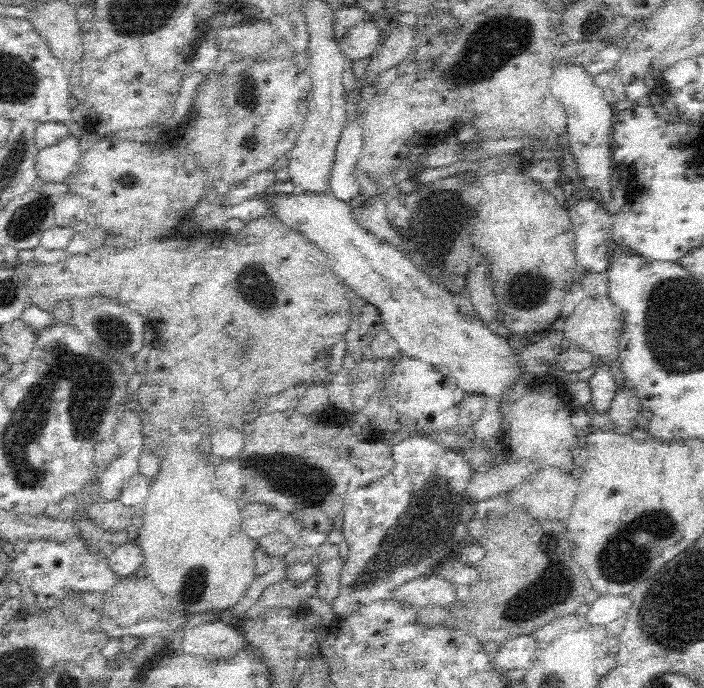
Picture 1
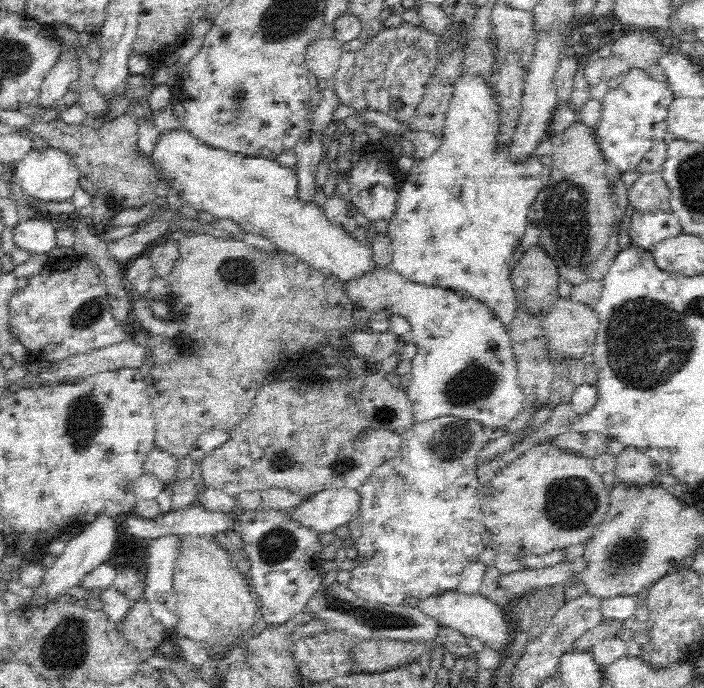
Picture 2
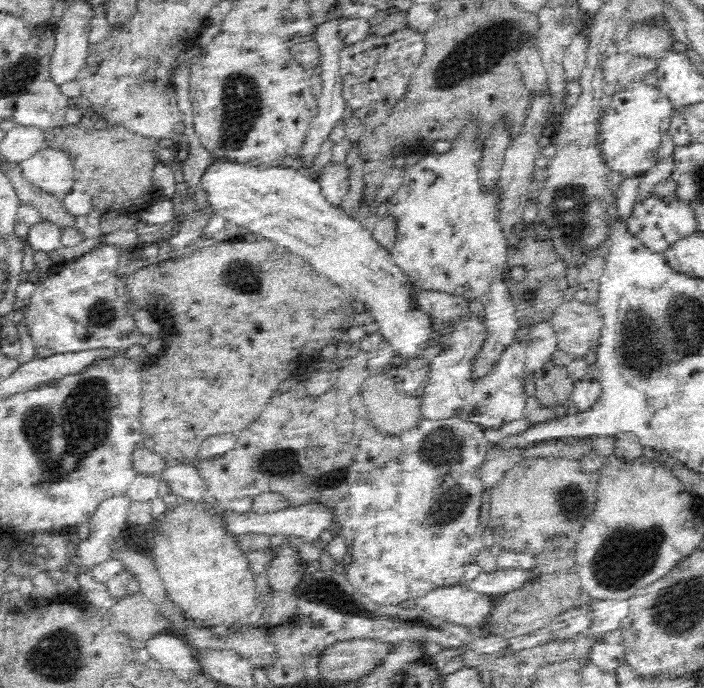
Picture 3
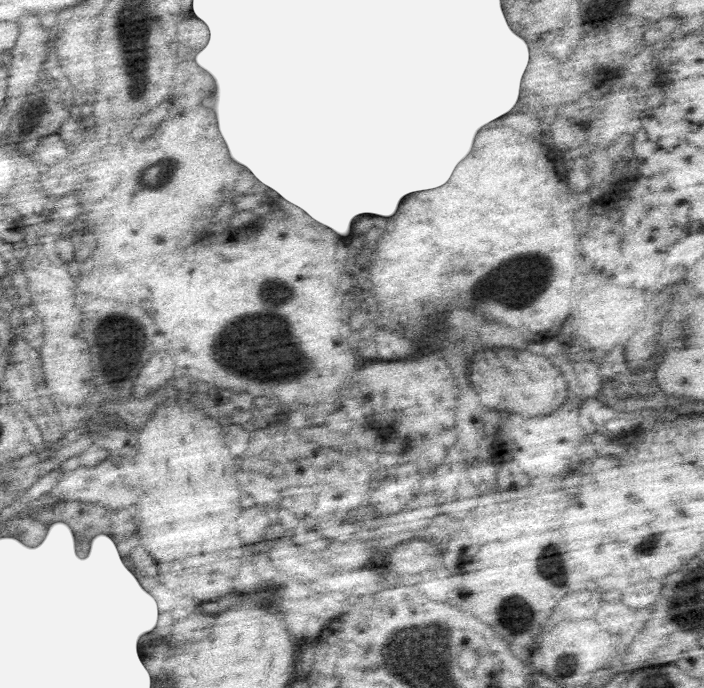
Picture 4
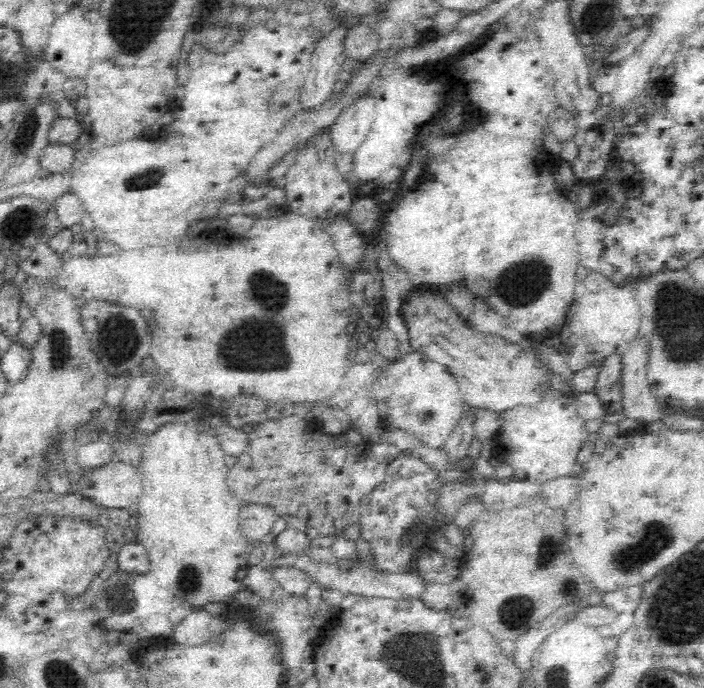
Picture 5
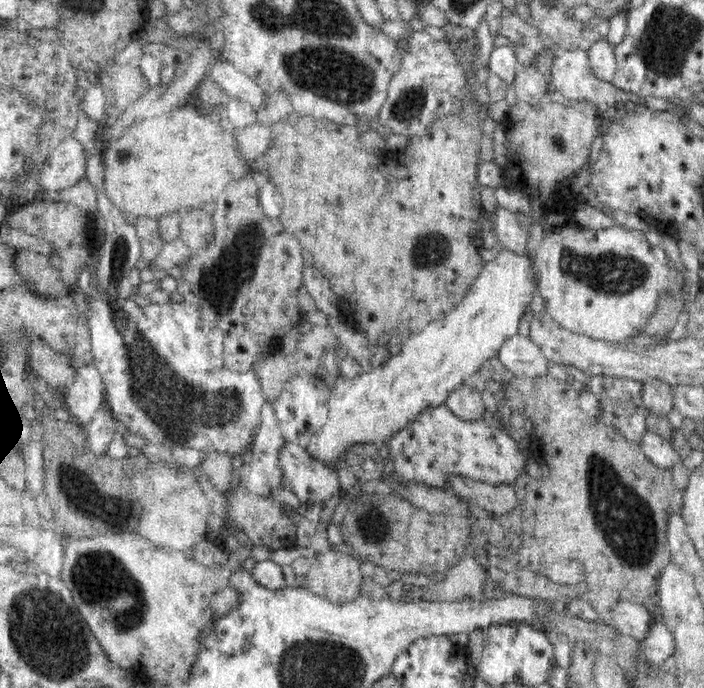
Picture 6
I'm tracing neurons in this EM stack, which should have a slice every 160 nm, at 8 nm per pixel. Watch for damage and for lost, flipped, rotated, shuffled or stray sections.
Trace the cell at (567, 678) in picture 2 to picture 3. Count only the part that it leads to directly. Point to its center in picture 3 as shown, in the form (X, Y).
(605, 686)

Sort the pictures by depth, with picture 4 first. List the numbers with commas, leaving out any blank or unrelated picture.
4, 5, 1, 6, 3, 2

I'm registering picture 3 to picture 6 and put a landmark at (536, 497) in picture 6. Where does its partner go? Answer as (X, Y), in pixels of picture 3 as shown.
(476, 139)

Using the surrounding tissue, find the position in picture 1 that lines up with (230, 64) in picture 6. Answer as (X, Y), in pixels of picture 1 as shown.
(93, 507)

